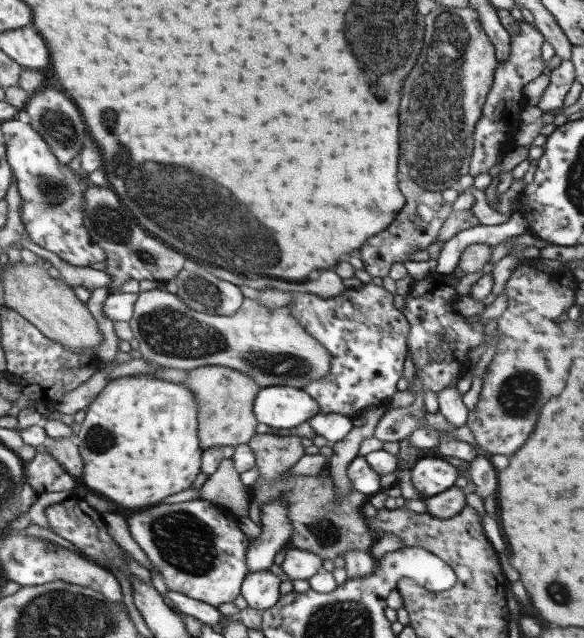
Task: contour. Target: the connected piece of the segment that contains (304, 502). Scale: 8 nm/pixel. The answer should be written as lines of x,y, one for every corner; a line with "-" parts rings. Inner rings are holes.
256,434
249,441
257,459
259,486
250,488
249,498
255,515
264,511
264,507
272,501
288,503
288,517
292,523
292,538
287,548
298,548
318,554
322,561
333,561
336,557
344,557
360,550
370,552
376,543
376,537
369,531
364,507
369,504
370,495
351,491
348,496
338,498
335,493
335,481
331,474
326,478
318,475
295,475
282,478
282,473
294,467
304,455
306,449
302,445
302,438
293,436
276,436
273,434

